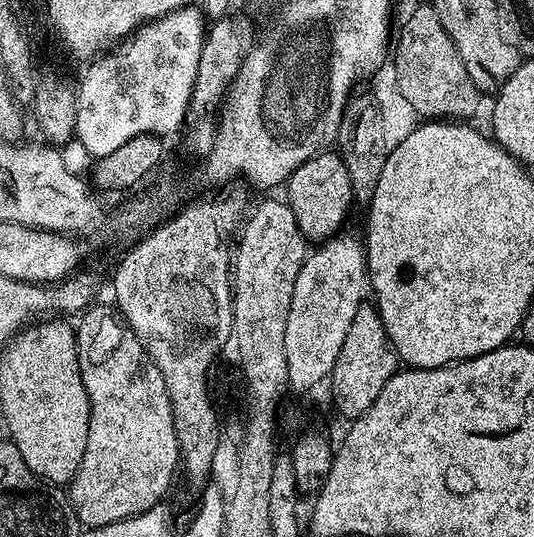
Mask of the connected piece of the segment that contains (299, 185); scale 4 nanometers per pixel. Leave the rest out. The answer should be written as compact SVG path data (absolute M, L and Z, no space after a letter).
M321 153L298 165L288 178L286 190L286 202L298 221L298 229L308 241L329 238L339 228L336 226L347 217L348 210L354 207L350 173L336 153Z

